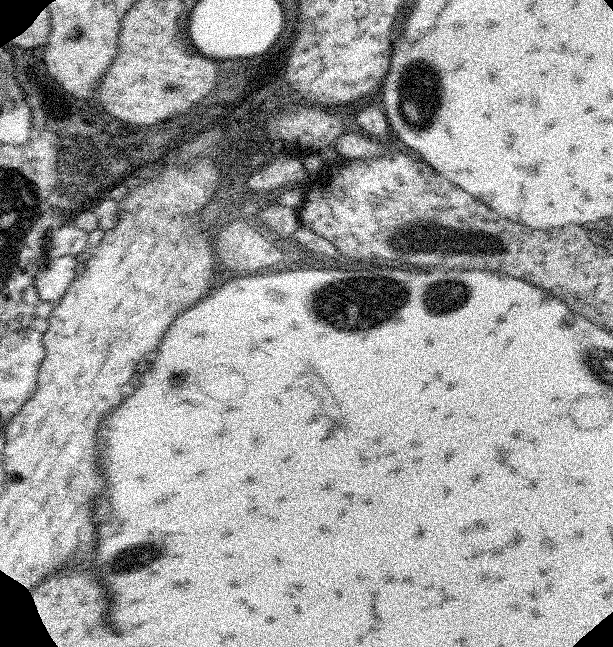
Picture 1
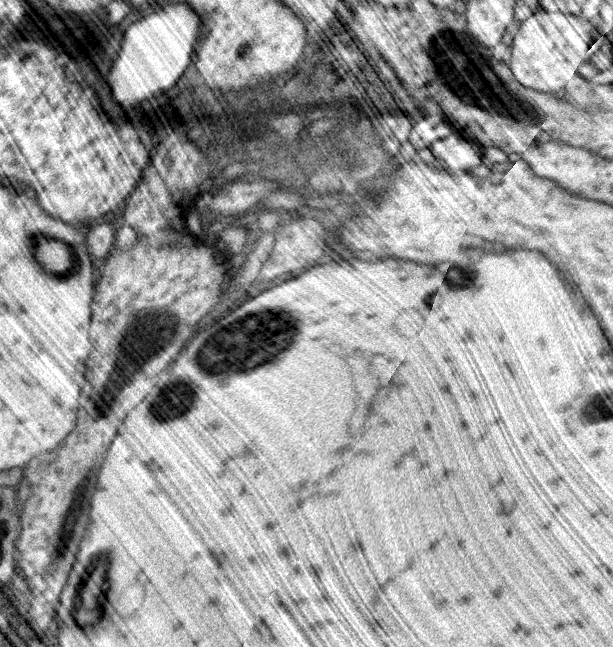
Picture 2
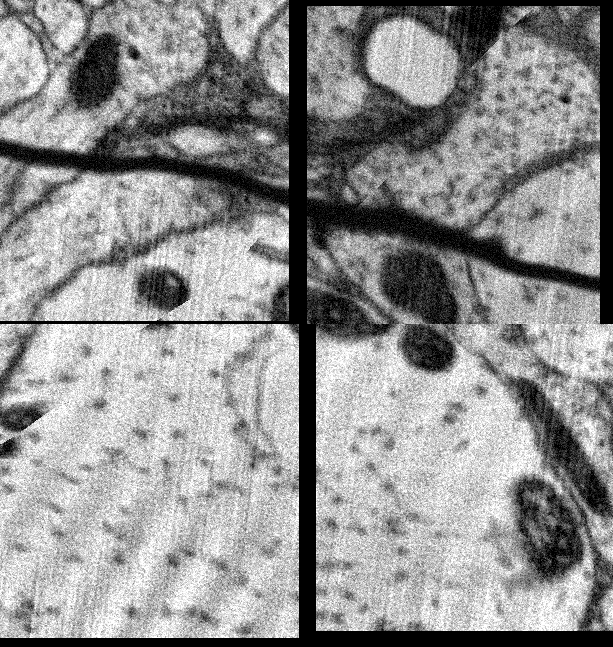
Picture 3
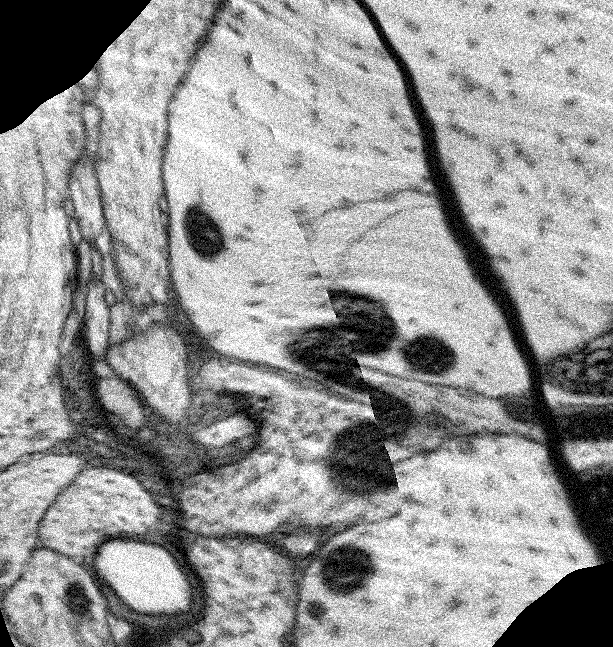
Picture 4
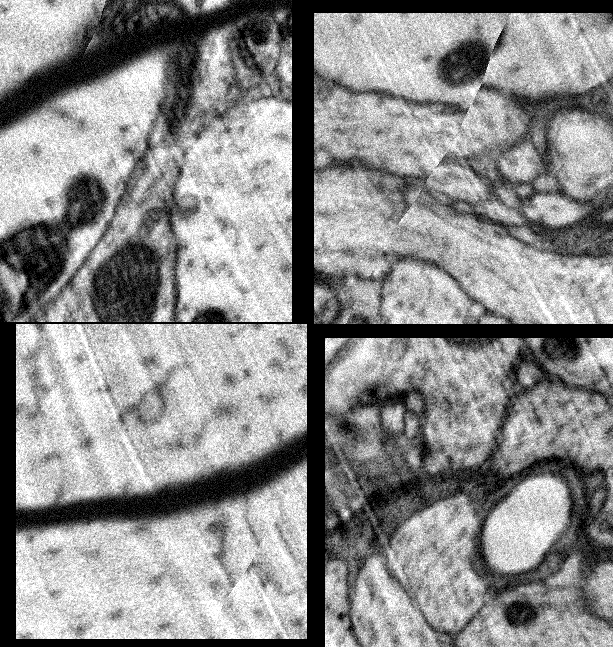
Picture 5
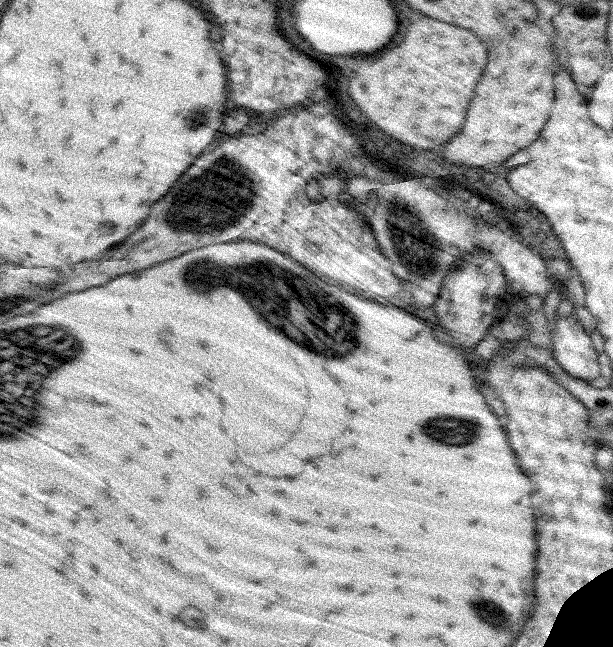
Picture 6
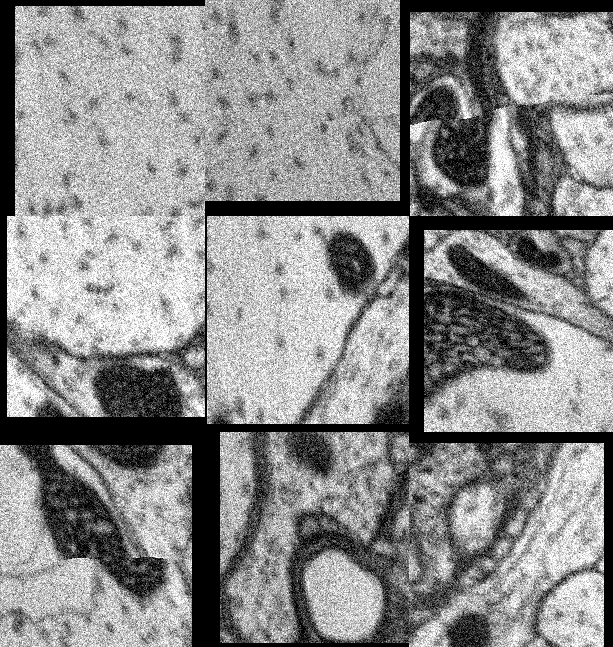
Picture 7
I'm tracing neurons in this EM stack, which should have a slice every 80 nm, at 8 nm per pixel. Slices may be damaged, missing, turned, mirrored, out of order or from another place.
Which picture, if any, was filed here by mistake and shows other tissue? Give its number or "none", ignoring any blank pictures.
none

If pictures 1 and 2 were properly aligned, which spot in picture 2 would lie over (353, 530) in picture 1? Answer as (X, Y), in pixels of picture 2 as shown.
(414, 491)

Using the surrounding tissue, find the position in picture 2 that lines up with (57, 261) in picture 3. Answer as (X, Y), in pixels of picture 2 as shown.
(560, 238)

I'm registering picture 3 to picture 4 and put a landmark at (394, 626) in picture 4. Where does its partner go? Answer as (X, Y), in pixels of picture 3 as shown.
(545, 255)

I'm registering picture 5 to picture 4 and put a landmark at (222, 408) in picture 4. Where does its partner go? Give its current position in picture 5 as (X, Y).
(367, 412)

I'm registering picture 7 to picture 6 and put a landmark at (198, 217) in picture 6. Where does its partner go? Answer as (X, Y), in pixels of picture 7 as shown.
(115, 398)

